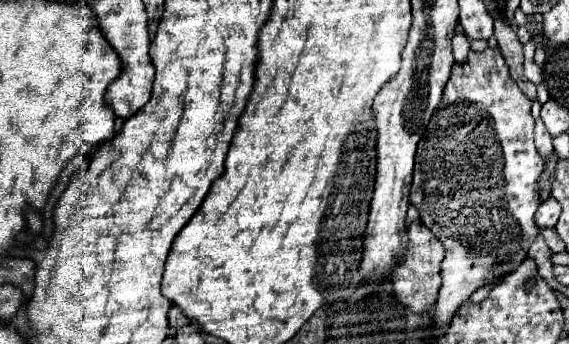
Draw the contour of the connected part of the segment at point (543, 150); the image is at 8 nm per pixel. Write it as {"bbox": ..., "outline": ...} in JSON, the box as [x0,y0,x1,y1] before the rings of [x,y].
{"bbox":[535,119,553,161],"outline":[[[535,119],[535,145],[537,145],[539,153],[545,157],[545,161],[549,161],[553,145],[551,145],[551,135],[547,133],[547,129],[545,129],[541,119]]]}

